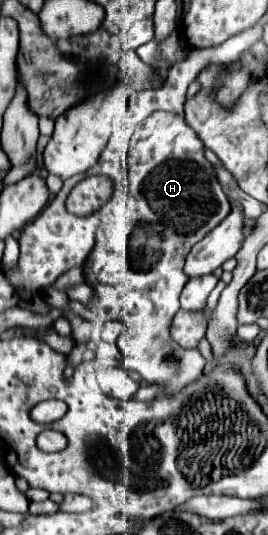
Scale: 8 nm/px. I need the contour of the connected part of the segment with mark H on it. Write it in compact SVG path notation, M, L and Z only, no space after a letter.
M155 111L145 121L141 121L135 129L135 135L131 137L127 153L127 171L131 187L129 201L135 207L129 223L129 233L121 235L119 227L97 229L95 247L89 253L87 263L83 265L85 283L95 289L95 301L91 303L91 311L97 313L101 319L121 319L127 325L125 333L119 337L119 351L125 357L127 369L137 371L147 383L163 385L165 397L175 395L187 383L195 381L205 369L205 359L199 349L183 349L169 337L169 323L181 307L179 295L189 279L183 273L187 253L231 211L229 199L215 175L215 169L205 159L203 151L205 145L181 115Z

